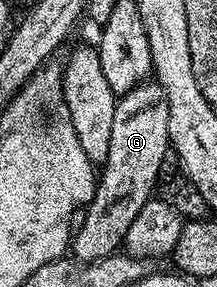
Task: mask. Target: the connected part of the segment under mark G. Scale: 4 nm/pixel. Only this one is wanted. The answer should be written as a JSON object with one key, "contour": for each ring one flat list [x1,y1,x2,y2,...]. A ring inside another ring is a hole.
{"contour":[[146,81,120,96,115,105,115,122,111,124,111,149,107,149,107,161,100,168,93,200,84,208,85,220,78,231,76,228,71,239,71,255,74,260,92,263,105,259,124,244,127,229,131,229,131,221,135,221,139,209,143,209,143,205,147,205,147,201,154,198,159,169,170,150,169,110,167,97,161,86,155,81]]}

